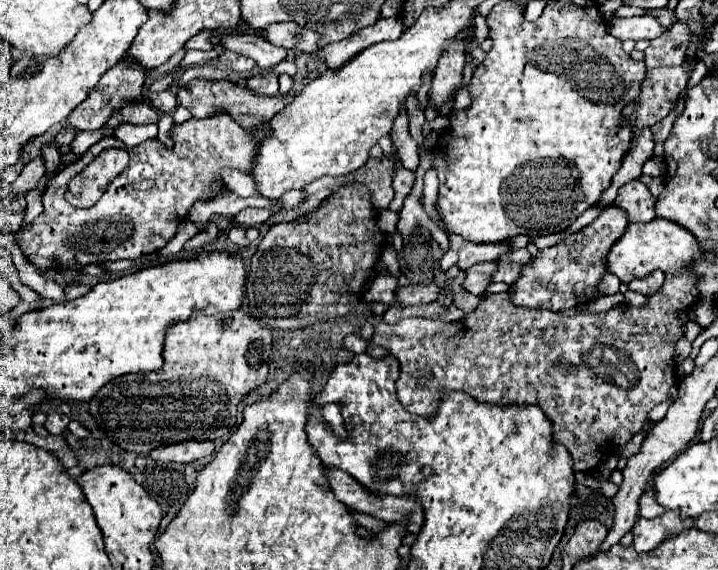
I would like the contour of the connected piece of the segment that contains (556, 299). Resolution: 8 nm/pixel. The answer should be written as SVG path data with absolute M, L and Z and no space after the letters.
M610 206L582 230L566 236L550 248L540 250L528 264L522 266L520 278L510 284L508 292L512 304L560 312L596 300L600 296L596 292L596 284L606 274L608 248L612 248L612 244L624 234L624 226L628 226L628 216L624 216L620 208Z

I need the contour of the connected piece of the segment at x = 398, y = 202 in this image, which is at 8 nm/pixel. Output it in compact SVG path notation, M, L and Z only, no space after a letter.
M397 164L395 166L394 180L392 180L392 188L394 188L396 196L390 202L390 206L388 206L392 212L400 212L402 210L402 202L410 194L412 184L414 184L414 174L410 170L406 170L401 164Z

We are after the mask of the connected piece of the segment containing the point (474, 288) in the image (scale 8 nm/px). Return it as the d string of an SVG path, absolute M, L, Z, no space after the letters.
M488 262L488 264L476 264L472 268L466 270L462 288L474 296L480 296L484 292L484 288L490 284L488 276L492 276L492 272L496 272L496 264Z

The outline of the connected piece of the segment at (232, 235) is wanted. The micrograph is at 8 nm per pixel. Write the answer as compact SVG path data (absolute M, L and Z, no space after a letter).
M233 226L227 234L229 240L241 248L247 247L250 244L245 235L246 230L240 226Z

